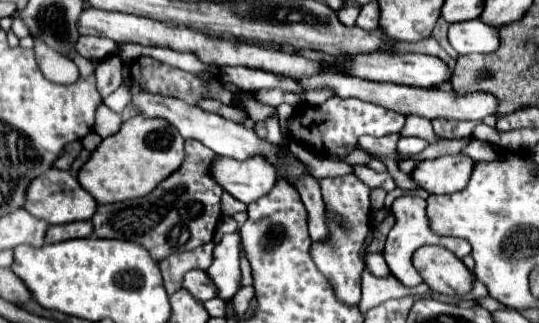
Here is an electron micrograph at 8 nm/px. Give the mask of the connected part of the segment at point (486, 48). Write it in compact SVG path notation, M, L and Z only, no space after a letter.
M467 20L449 26L449 44L457 54L491 54L499 48L499 34L481 20Z

